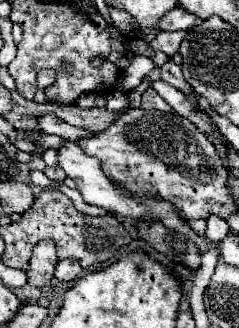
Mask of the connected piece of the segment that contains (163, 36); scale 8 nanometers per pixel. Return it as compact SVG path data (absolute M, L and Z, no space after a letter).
M160 32L156 34L156 38L150 42L150 48L154 50L162 50L168 56L174 56L180 48L182 38L186 36L186 32Z

